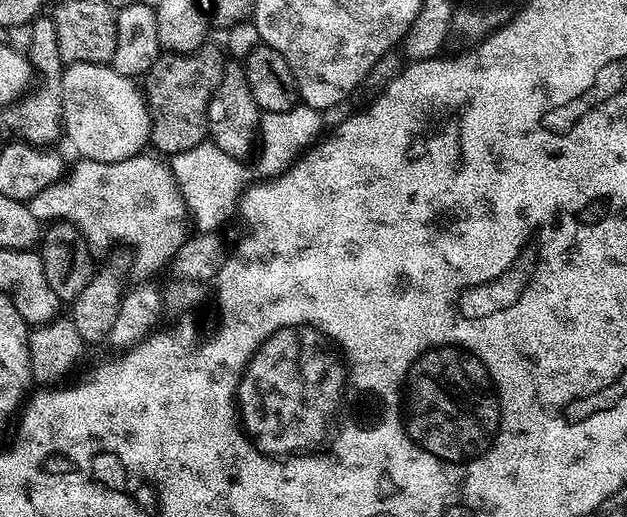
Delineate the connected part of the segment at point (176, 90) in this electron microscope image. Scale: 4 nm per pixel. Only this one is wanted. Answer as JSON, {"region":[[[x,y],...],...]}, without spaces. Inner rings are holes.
{"region":[[[162,54],[142,77],[142,91],[152,116],[150,144],[165,157],[177,156],[180,152],[205,143],[208,136],[208,107],[216,92],[218,72],[208,64],[200,68],[200,58],[196,54]]]}

